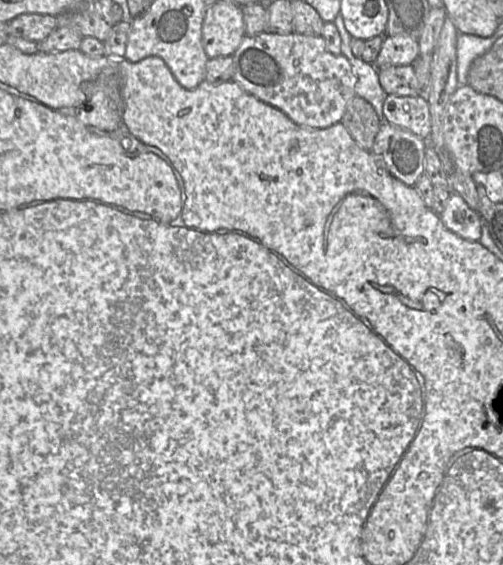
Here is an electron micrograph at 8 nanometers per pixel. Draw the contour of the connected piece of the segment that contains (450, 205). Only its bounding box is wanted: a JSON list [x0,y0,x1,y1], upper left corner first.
[439,193,483,241]

